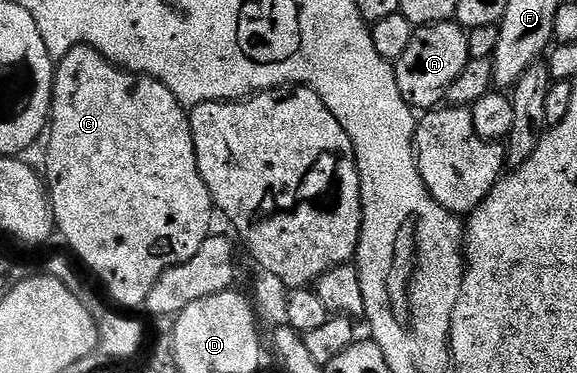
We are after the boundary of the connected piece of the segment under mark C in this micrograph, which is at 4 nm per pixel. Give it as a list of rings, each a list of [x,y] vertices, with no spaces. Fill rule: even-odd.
[[[76,46],[71,48],[71,52],[67,52],[67,56],[63,56],[56,63],[53,71],[53,112],[47,127],[47,142],[48,138],[49,151],[45,154],[46,162],[43,174],[48,179],[47,193],[53,208],[56,233],[65,237],[66,244],[77,253],[78,260],[87,269],[97,273],[98,280],[105,285],[106,292],[114,298],[112,301],[118,307],[144,307],[147,292],[151,292],[155,280],[159,276],[163,276],[163,272],[167,268],[175,268],[179,264],[191,260],[191,256],[195,256],[195,252],[199,252],[199,248],[203,248],[203,240],[207,240],[214,229],[213,197],[207,184],[203,184],[203,176],[199,172],[199,164],[195,156],[195,140],[191,136],[191,124],[186,107],[182,106],[179,100],[175,100],[175,96],[171,96],[171,88],[159,84],[159,80],[120,70],[118,66],[107,61],[95,48]]]

